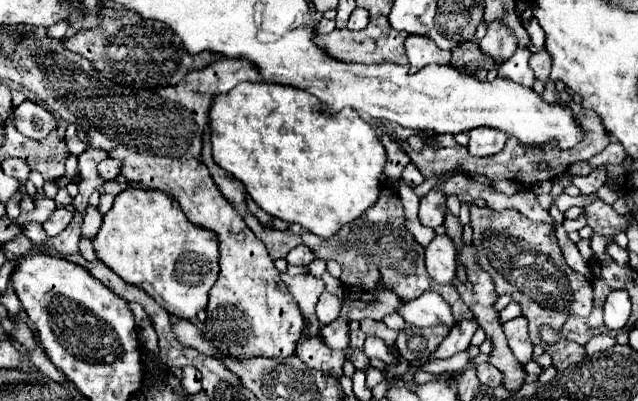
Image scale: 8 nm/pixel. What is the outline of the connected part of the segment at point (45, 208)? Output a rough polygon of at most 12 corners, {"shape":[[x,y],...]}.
{"shape":[[37,194],[35,208],[21,212],[16,222],[45,222],[52,214],[54,200]]}

